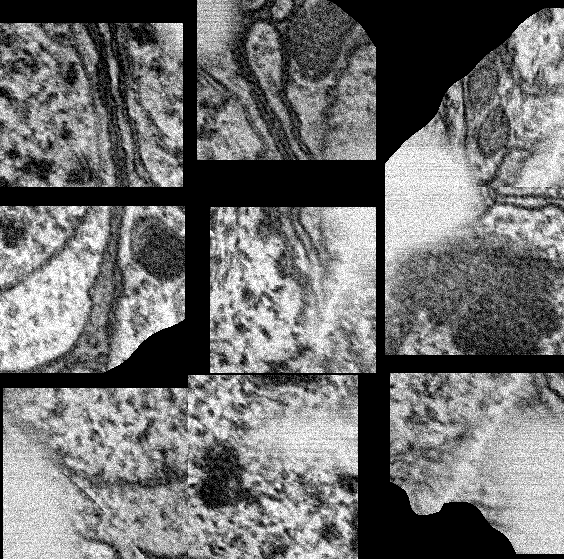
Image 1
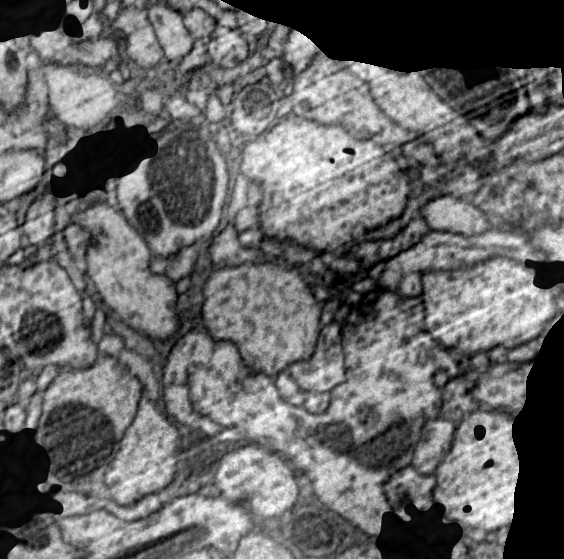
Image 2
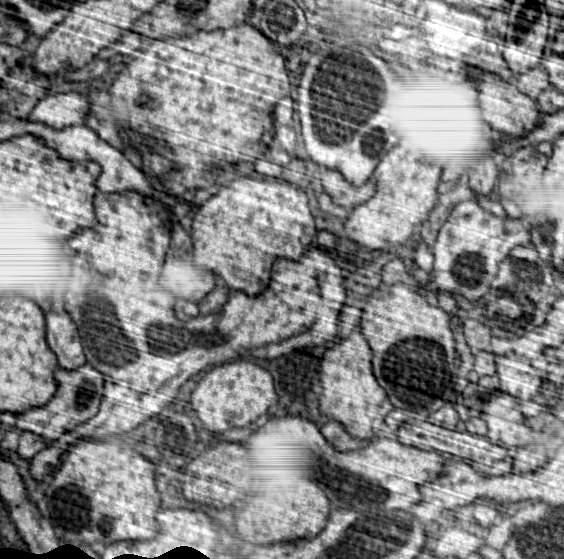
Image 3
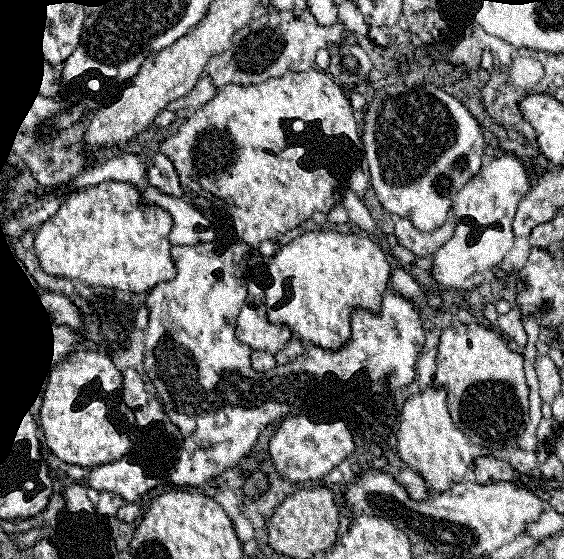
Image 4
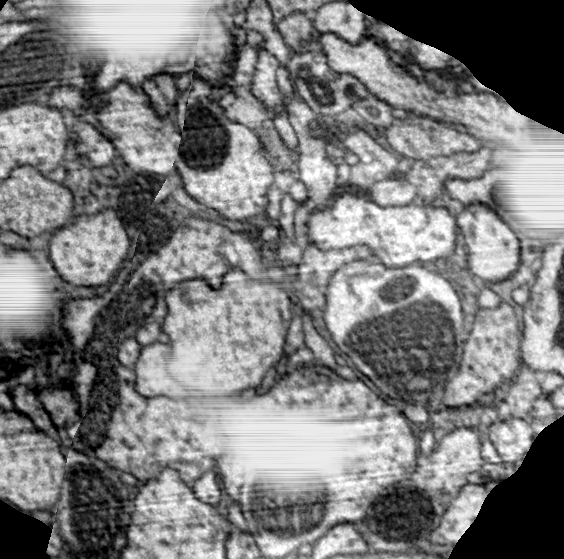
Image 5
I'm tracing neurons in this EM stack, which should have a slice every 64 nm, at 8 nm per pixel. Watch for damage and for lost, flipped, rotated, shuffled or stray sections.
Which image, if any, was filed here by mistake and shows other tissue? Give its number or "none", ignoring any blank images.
1

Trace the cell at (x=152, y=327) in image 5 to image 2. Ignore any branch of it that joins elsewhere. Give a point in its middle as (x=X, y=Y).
(x=288, y=391)

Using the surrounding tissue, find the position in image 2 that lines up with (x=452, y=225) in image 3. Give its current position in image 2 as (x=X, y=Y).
(x=61, y=289)

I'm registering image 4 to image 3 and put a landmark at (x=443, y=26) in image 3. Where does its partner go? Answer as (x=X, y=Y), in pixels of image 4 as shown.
(x=508, y=66)

